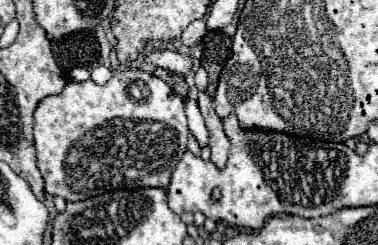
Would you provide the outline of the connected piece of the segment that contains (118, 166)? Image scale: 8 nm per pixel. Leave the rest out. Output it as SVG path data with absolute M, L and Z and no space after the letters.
M116 71L106 85L88 81L68 81L58 95L44 97L34 111L34 145L36 163L44 179L44 193L60 195L66 201L82 201L114 189L138 189L170 185L170 175L186 153L188 123L184 101L162 79L140 71Z

